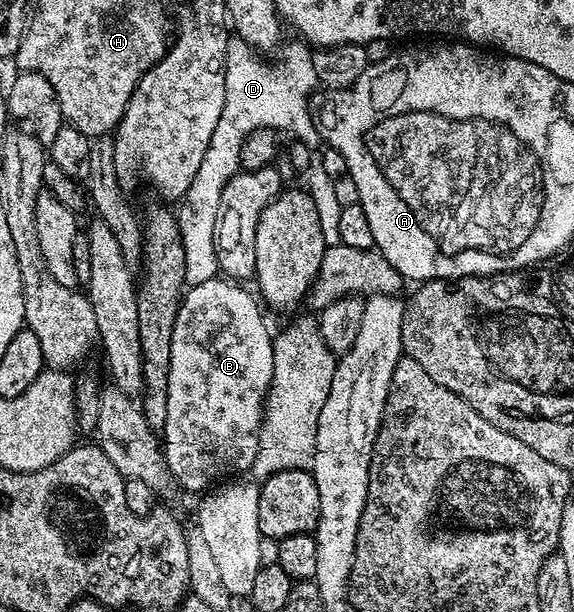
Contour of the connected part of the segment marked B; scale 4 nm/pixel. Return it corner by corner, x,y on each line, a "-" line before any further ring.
216,276
208,283
191,285
183,292
182,301
178,304
178,314
176,323
172,327
172,359
168,367
168,419
161,429
161,436
164,438
164,452
166,455
166,465
170,468
171,476
175,482
178,481
186,489
201,494
209,490
215,483
225,482
235,475
242,475
245,471
253,470
256,451
260,443
260,431
262,430
262,415
266,408
266,393
270,390
272,383
272,367
274,366
274,337
272,329
266,326
266,321
262,318
262,313
258,310
260,301
253,292
246,290
241,284
230,279
223,279

